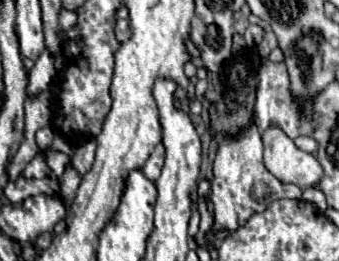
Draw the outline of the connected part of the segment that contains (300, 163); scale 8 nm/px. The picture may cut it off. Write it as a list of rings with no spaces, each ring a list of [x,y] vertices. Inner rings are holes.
[[[269,127],[263,131],[263,145],[265,167],[281,183],[295,183],[301,189],[317,187],[323,167],[311,153],[301,151],[279,127]]]

